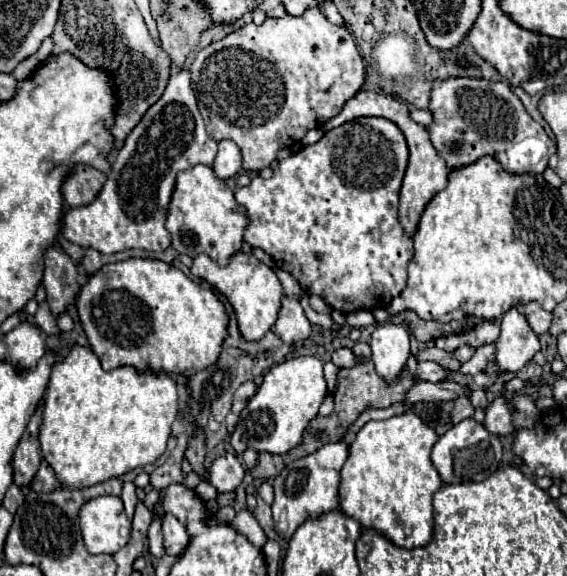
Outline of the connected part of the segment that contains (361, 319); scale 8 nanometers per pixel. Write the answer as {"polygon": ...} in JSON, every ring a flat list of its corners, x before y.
{"polygon":[[360,310,347,315,346,325,350,328,362,328,374,323,374,317,371,311]]}

